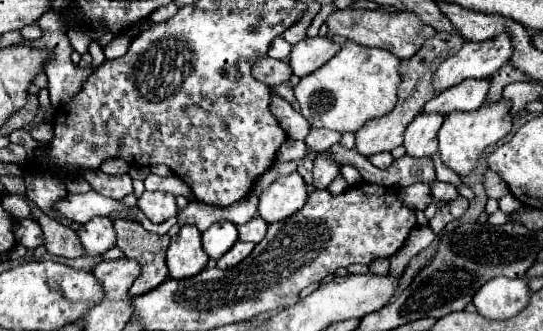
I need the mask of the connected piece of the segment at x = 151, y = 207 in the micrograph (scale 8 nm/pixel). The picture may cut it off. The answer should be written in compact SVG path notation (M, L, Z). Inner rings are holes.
M145 192L139 202L137 202L139 210L155 224L165 222L167 218L177 214L177 204L175 204L175 196L167 194L167 192Z

